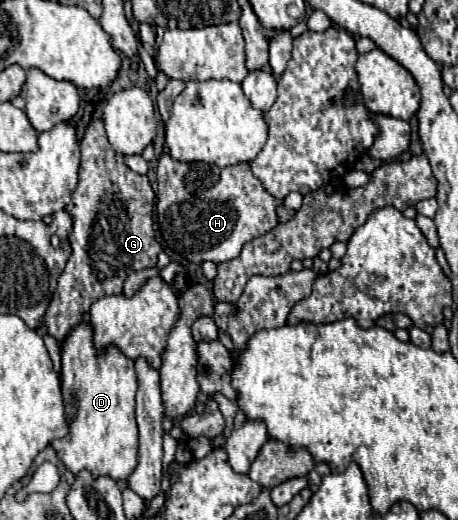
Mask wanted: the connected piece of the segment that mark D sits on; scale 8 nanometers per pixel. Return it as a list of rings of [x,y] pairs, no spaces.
[[[84,322],[72,328],[70,336],[62,342],[62,394],[66,396],[70,426],[68,436],[52,442],[56,456],[74,476],[80,470],[88,470],[94,478],[110,476],[116,482],[124,482],[138,464],[134,362],[114,346],[104,352],[96,350],[92,328]]]

